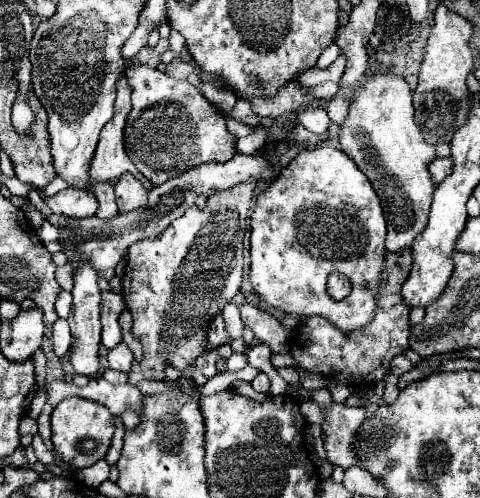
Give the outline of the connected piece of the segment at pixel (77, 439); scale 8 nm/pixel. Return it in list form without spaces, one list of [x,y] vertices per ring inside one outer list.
[[[66,398],[52,412],[52,442],[56,454],[74,468],[86,468],[106,456],[114,434],[114,416],[102,404],[84,398]]]

